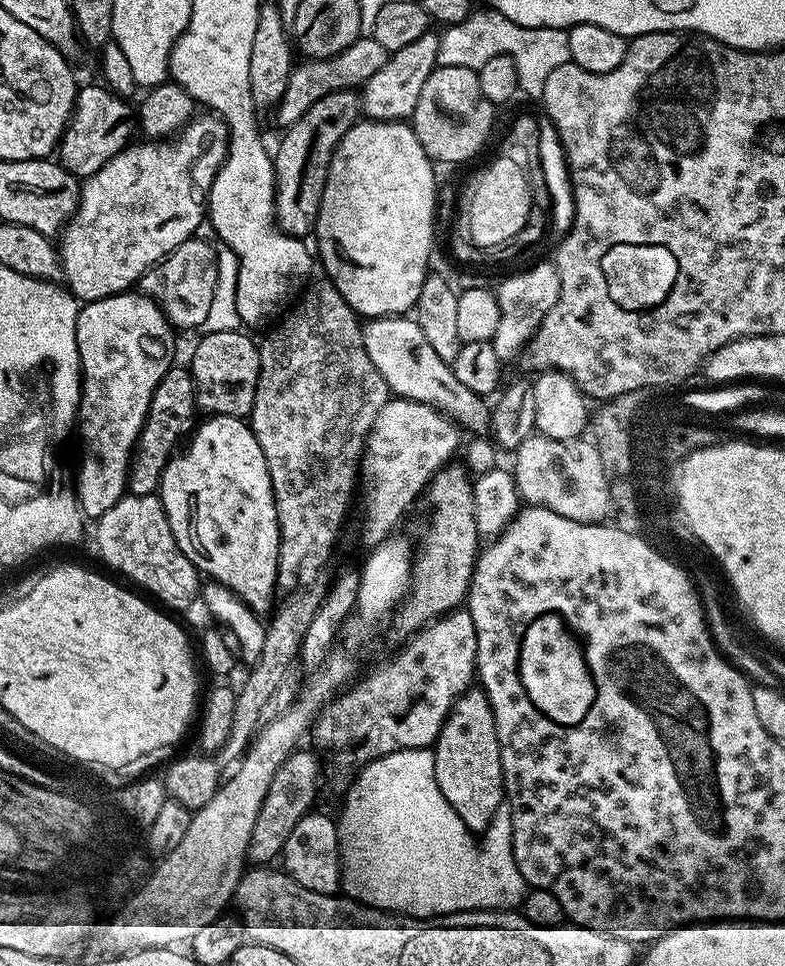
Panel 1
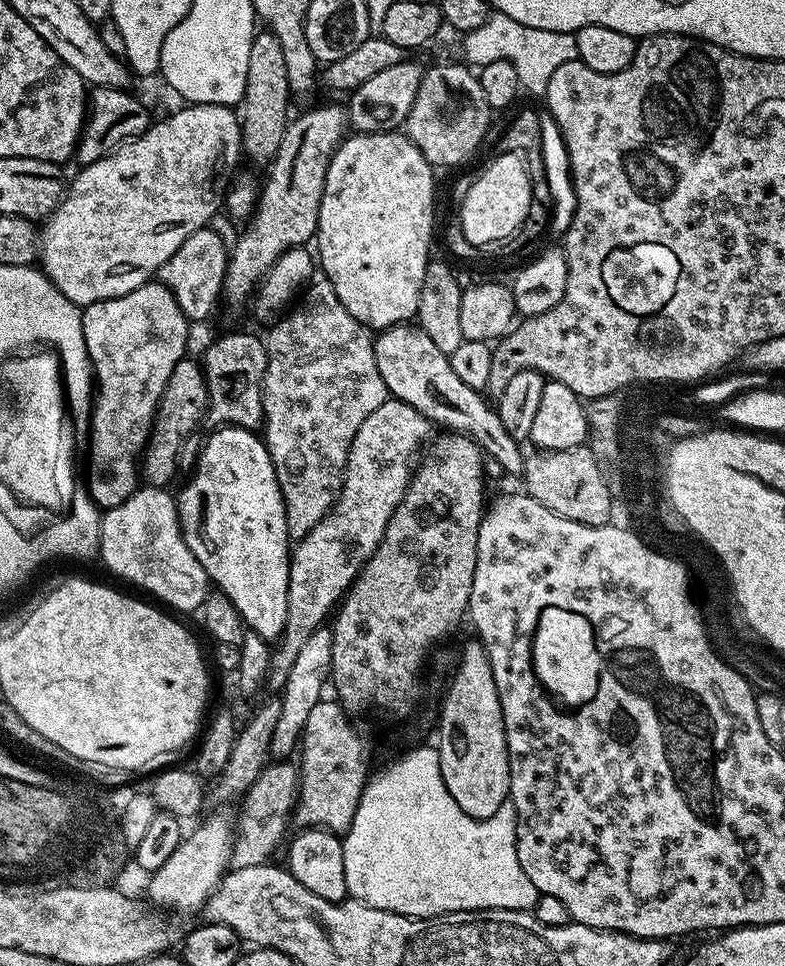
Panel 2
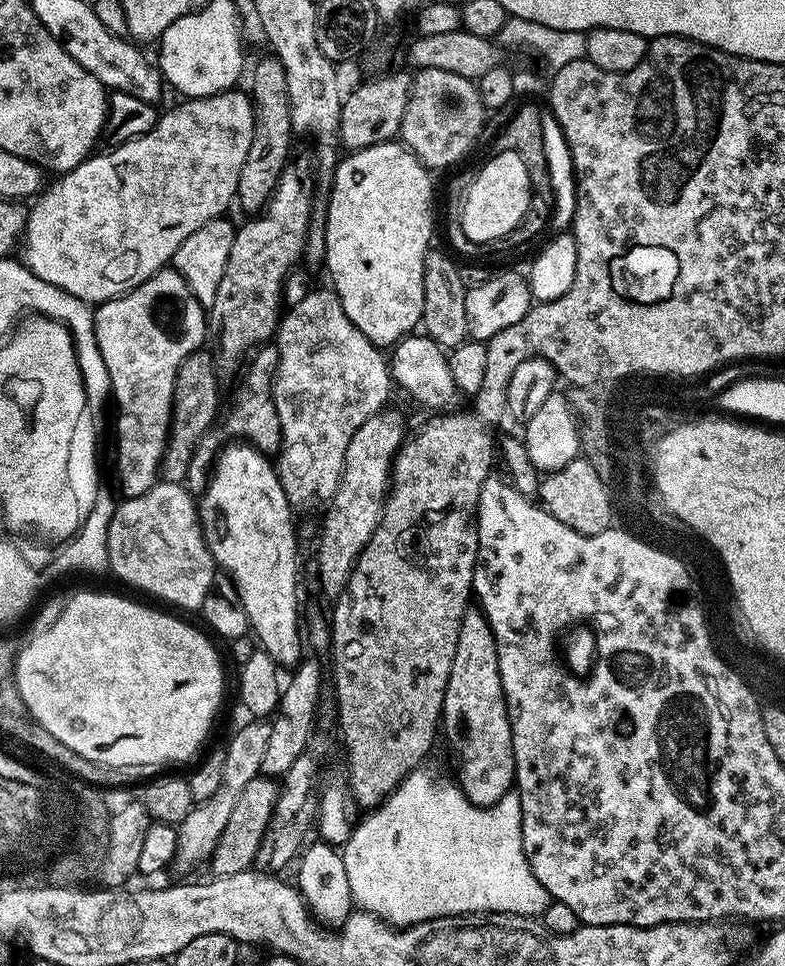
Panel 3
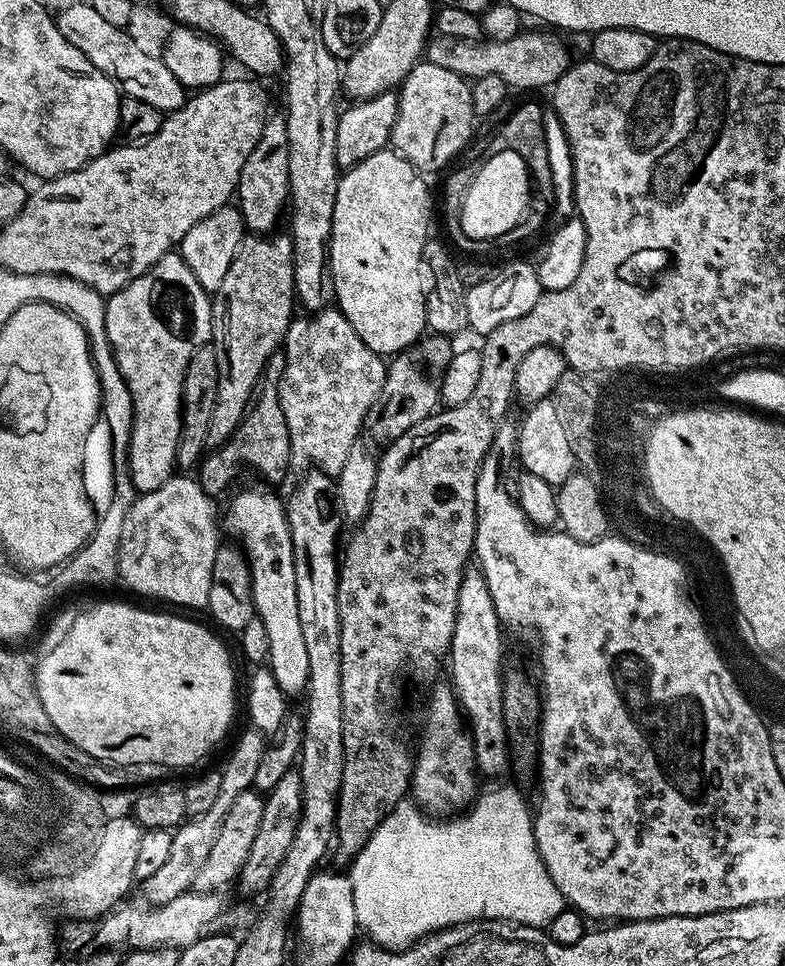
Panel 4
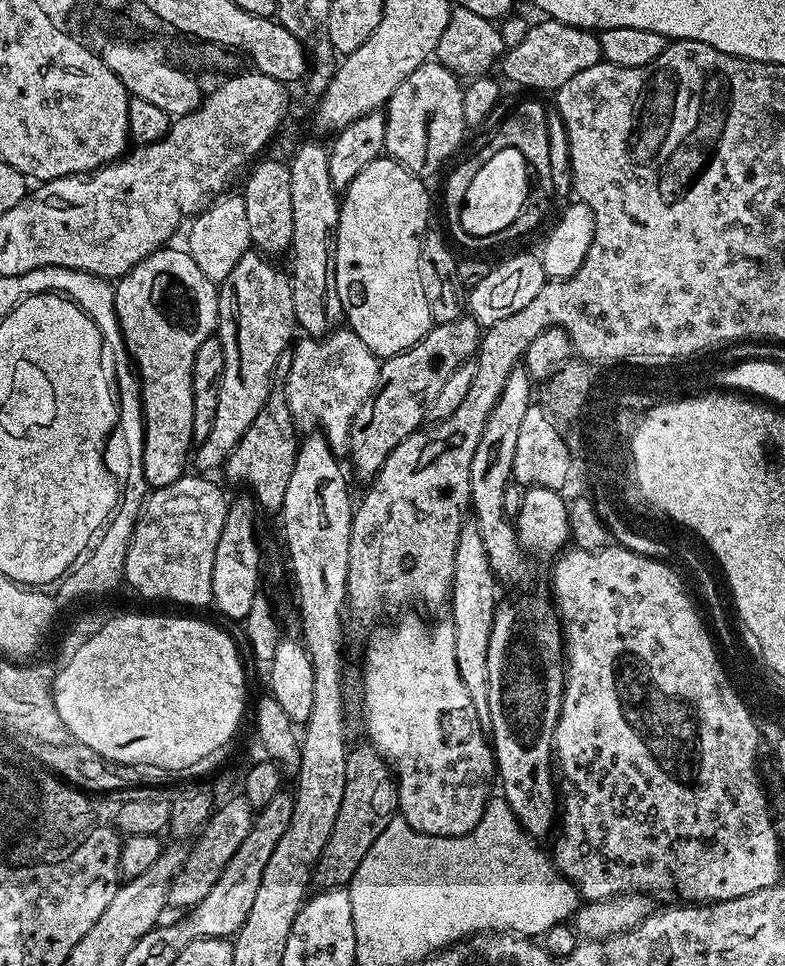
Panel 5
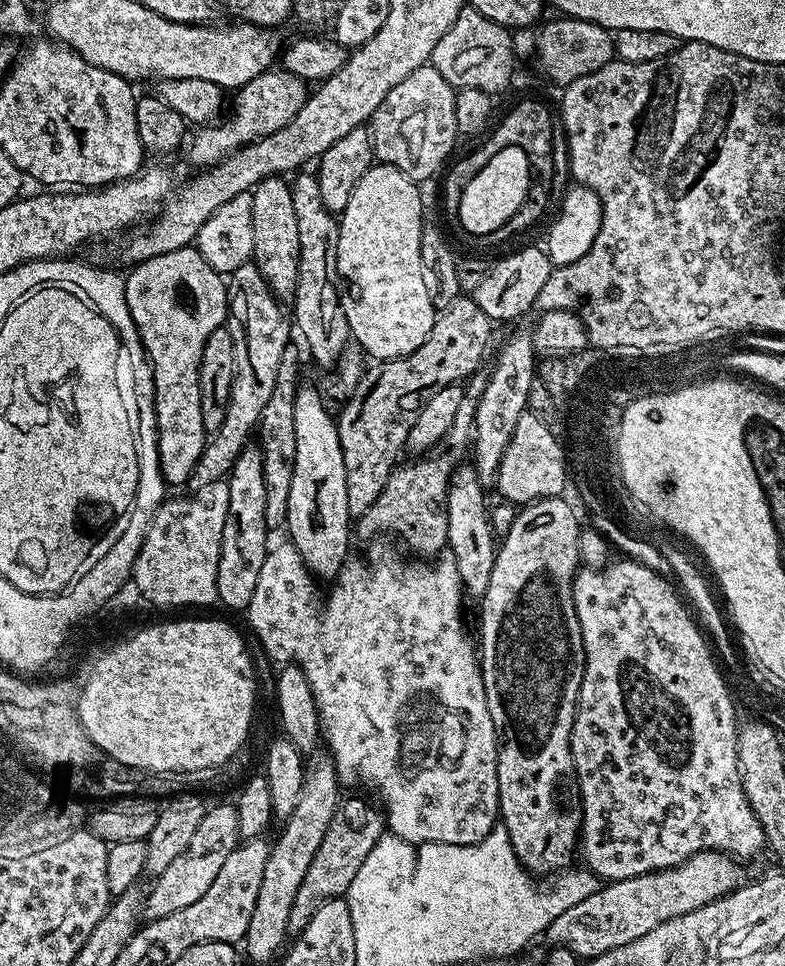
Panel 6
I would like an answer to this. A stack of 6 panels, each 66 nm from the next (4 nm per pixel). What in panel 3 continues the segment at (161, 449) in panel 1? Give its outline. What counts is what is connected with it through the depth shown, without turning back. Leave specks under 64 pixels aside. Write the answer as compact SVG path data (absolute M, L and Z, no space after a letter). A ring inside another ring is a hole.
M197 350L182 358L182 366L178 366L178 378L174 378L172 425L168 431L159 474L159 479L165 484L184 484L186 469L190 466L190 457L194 455L194 446L198 446L198 438L202 438L202 434L206 434L208 429L217 423L221 377L218 375L218 364L213 353L204 351Z

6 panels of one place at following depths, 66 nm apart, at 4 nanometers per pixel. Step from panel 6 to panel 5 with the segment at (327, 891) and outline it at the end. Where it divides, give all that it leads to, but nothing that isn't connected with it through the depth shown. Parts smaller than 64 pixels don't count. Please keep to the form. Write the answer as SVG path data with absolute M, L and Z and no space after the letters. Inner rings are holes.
M361 744L361 748L353 747L346 758L346 791L342 793L342 806L338 806L334 830L330 830L330 839L322 846L322 854L312 871L315 887L320 890L351 885L358 866L362 866L362 858L366 858L378 834L386 830L398 812L396 778L391 768L371 744Z

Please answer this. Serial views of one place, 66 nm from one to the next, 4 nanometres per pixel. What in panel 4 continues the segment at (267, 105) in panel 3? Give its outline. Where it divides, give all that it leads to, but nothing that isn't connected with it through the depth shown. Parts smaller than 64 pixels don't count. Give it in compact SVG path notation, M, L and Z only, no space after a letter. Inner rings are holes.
M269 115L268 121L262 126L262 138L258 138L258 146L254 146L254 150L250 150L250 158L246 158L246 166L242 166L242 174L238 174L238 182L236 183L235 203L238 205L242 218L244 219L245 229L252 234L268 234L273 231L272 228L280 220L280 215L285 215L286 205L289 203L288 183L290 182L290 150L288 149L288 135L286 134L286 119L283 115Z

